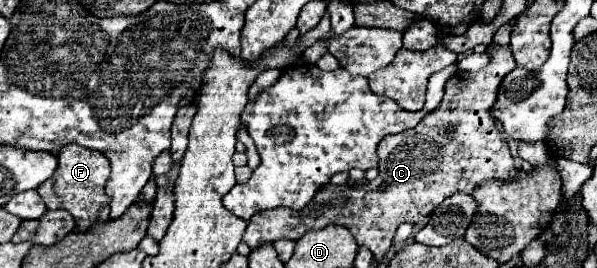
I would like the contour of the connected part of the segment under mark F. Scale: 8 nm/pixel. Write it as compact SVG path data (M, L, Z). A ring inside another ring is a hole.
M67 145L57 155L59 167L55 175L39 185L39 195L43 197L47 209L65 209L73 215L77 229L87 231L95 221L109 219L109 195L105 193L105 183L111 173L111 165L103 153L91 151L81 145Z

